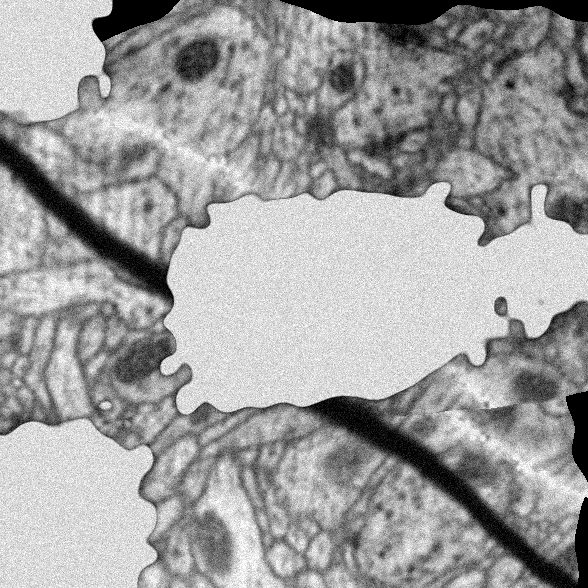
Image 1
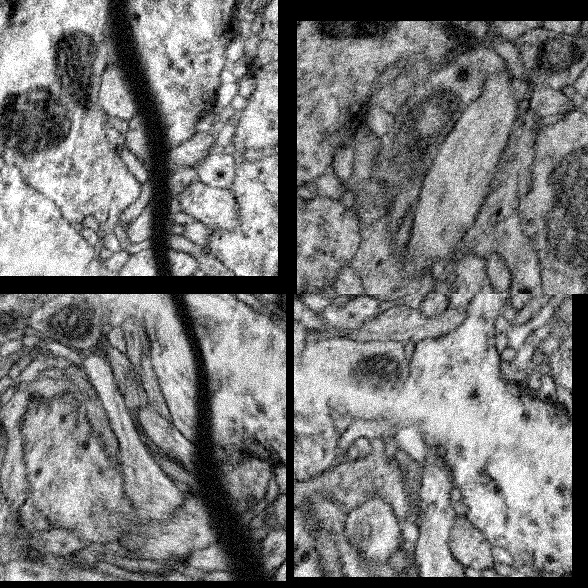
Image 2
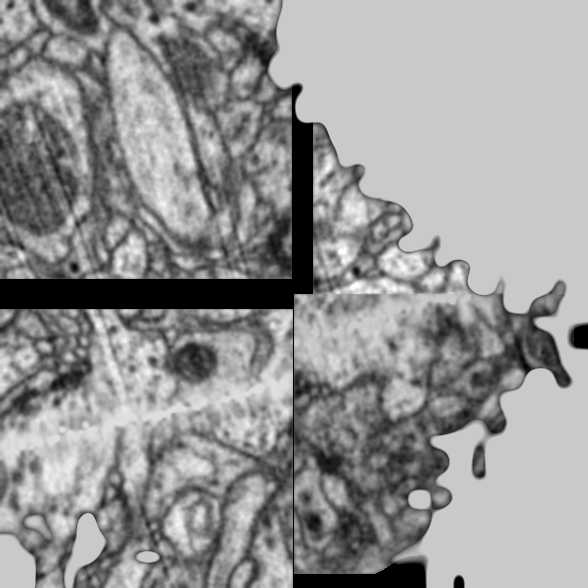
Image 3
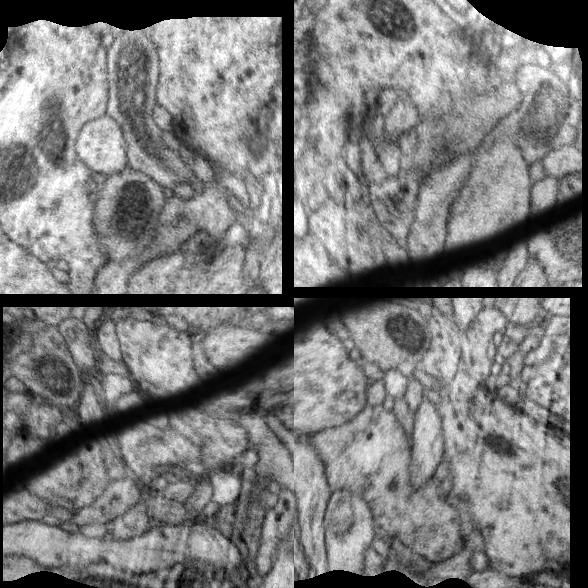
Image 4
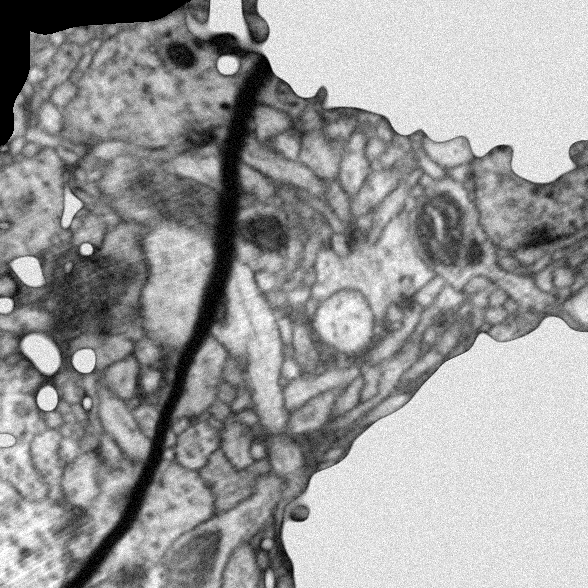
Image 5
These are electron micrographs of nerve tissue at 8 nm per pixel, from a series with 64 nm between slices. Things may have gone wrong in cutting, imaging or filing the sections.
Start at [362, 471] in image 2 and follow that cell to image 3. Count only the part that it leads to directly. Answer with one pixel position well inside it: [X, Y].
[197, 462]

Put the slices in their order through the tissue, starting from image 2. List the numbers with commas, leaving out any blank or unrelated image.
2, 3, 4, 1, 5

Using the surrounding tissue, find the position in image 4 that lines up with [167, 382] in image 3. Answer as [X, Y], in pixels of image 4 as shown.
[425, 362]

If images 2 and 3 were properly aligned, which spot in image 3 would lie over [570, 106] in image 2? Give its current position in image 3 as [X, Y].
[44, 50]

